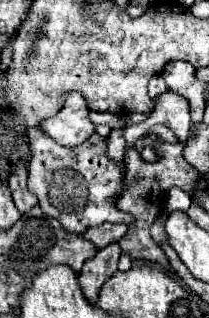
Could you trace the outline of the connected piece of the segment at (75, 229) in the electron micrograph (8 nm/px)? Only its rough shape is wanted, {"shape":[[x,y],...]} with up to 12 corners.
{"shape":[[93,134],[29,142],[27,186],[71,234],[131,224],[123,172]]}

